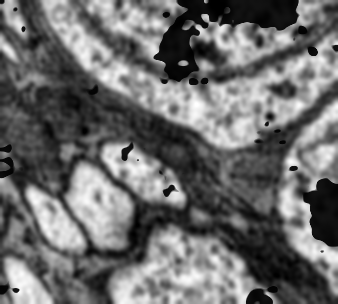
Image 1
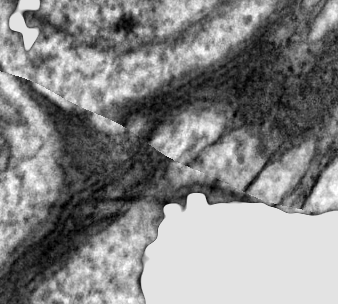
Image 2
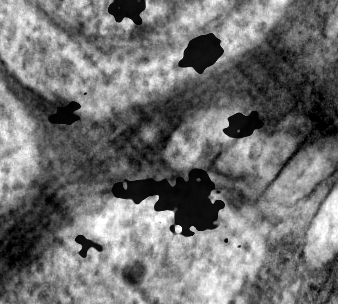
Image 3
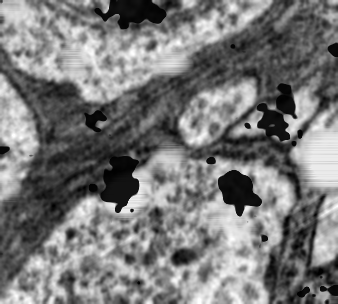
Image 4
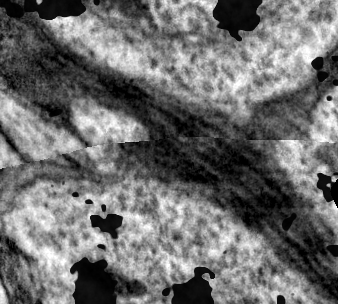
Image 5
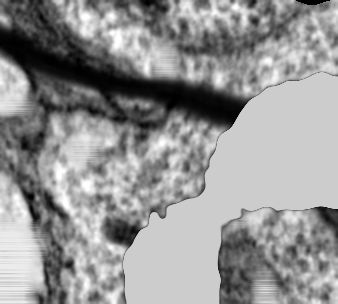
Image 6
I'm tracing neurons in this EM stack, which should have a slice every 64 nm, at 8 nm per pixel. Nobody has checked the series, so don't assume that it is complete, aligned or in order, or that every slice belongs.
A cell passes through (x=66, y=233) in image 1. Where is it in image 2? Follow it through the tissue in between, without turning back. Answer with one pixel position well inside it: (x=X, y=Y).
(x=279, y=179)

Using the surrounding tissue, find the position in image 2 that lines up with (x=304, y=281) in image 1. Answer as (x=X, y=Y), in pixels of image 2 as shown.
(x=35, y=263)

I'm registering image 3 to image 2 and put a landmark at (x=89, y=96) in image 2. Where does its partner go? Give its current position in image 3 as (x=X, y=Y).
(x=104, y=103)

